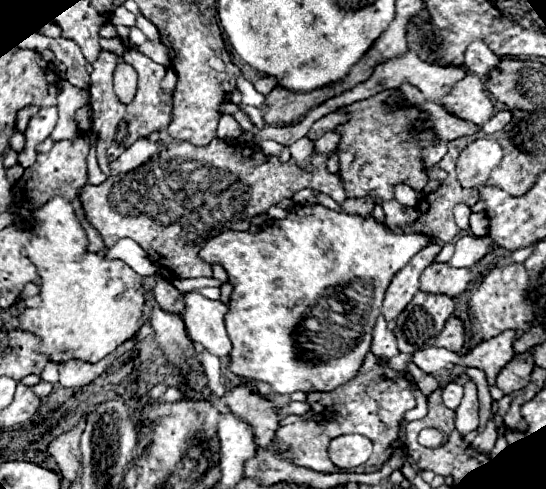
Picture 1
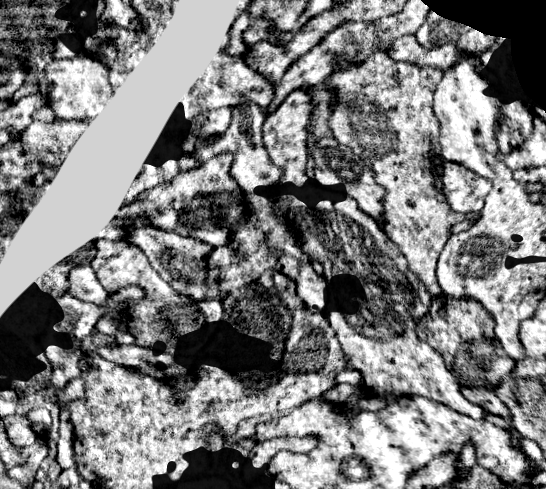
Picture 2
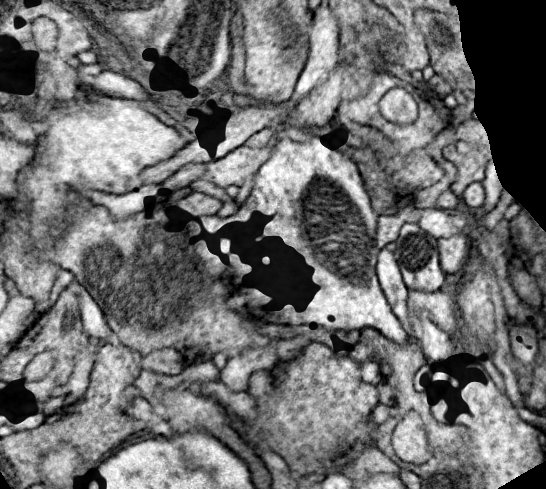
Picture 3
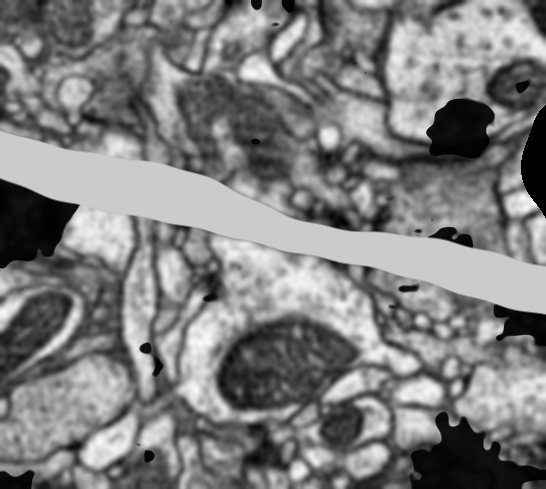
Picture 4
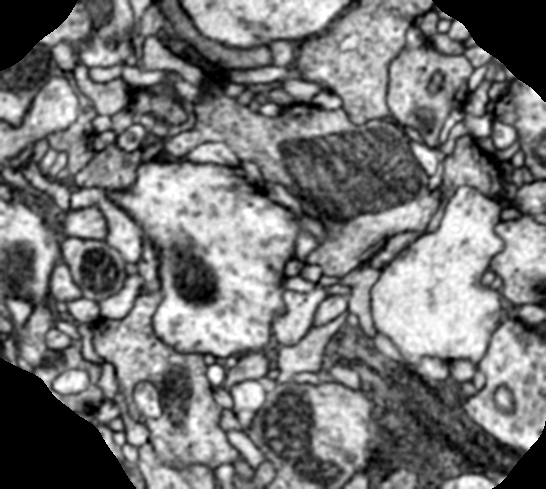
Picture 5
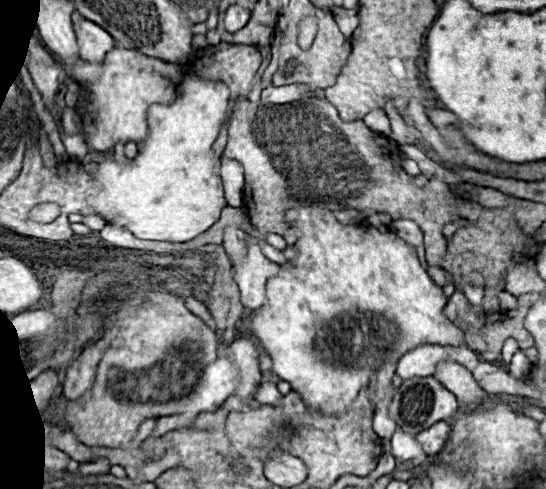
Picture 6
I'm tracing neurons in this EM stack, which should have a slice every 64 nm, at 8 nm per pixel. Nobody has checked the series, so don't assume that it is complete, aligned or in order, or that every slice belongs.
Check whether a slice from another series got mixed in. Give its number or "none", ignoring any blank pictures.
2

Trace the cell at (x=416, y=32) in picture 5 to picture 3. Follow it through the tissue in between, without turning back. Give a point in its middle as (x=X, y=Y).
(x=50, y=406)

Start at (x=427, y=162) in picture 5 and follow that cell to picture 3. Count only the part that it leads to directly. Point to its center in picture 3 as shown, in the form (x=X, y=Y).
(x=94, y=322)

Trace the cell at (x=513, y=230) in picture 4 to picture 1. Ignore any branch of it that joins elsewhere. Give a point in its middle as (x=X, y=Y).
(x=448, y=127)

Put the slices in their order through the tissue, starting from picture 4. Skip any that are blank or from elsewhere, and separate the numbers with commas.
4, 3, 1, 6, 5

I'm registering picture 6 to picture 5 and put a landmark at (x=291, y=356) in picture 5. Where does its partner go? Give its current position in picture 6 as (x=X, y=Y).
(x=231, y=310)

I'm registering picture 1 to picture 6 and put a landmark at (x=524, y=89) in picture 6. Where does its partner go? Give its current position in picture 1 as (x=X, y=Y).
(x=313, y=8)

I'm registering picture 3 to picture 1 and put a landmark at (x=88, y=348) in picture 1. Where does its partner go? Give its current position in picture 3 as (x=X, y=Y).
(x=121, y=108)

